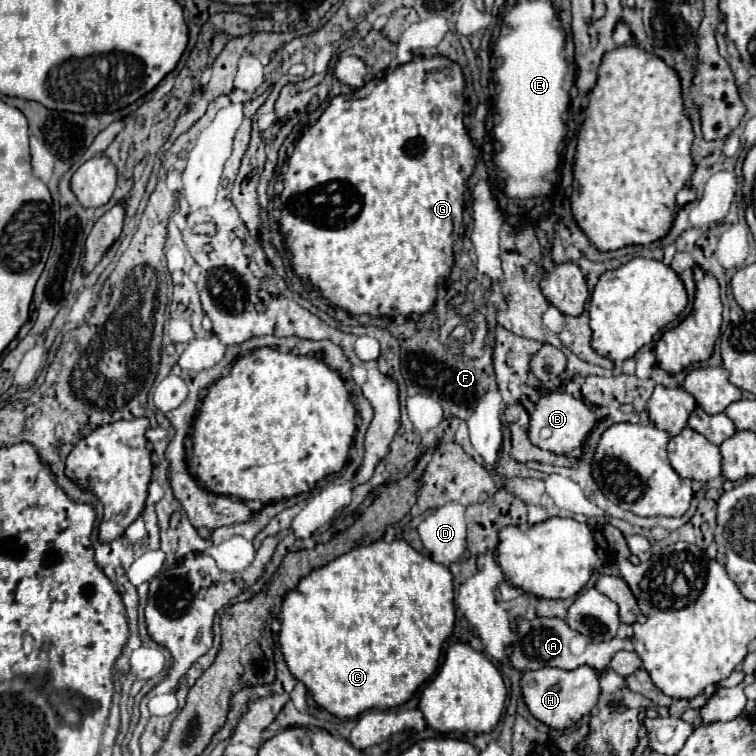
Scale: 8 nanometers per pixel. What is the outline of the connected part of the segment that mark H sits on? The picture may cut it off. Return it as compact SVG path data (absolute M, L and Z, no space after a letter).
M582 665L574 671L564 671L556 667L542 667L536 671L526 671L522 673L520 679L522 687L522 697L530 709L530 713L546 723L552 729L568 729L574 723L578 723L582 717L590 715L590 711L596 707L598 697L600 697L600 677L594 667Z

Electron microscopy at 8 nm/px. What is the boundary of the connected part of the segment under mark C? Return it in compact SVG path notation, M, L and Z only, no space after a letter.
M380 539L380 541L374 541L370 545L356 547L350 553L340 555L338 559L330 561L328 565L324 565L320 569L314 569L310 575L302 577L298 587L294 591L290 591L284 597L284 603L282 603L280 647L282 647L284 659L288 661L290 673L308 687L308 691L312 693L314 701L320 707L324 707L328 713L332 713L332 715L336 715L340 719L354 719L354 717L358 717L360 713L364 713L368 709L392 709L392 707L404 705L418 691L418 687L422 687L434 675L434 671L438 669L440 651L442 651L444 641L448 641L448 637L454 633L454 621L456 621L456 611L454 611L454 577L452 577L450 569L430 561L428 557L422 557L404 539L400 539L400 541L396 539L392 543L386 543L386 541Z

